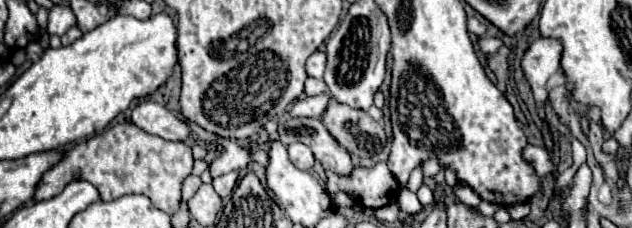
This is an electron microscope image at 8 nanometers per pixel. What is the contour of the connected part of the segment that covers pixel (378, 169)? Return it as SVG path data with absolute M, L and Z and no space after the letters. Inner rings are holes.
M376 163L372 169L356 167L350 179L336 177L330 171L326 171L326 175L328 175L326 183L328 193L346 191L358 205L370 209L394 203L400 193L400 185L386 167L386 163Z

